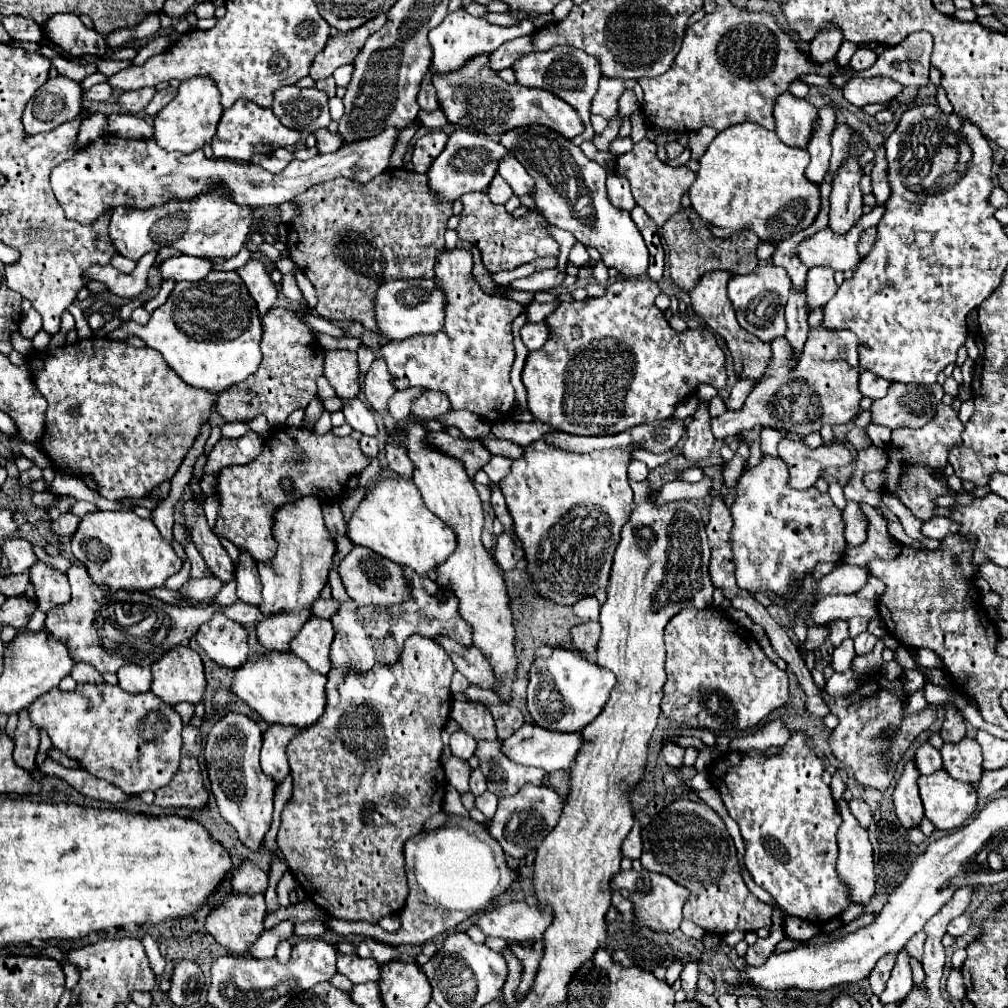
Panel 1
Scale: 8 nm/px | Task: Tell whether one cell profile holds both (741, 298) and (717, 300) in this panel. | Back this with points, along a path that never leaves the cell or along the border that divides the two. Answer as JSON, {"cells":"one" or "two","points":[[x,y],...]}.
{"cells":"two","points":[[736,274],[729,281],[728,296],[735,308],[737,321],[739,325],[742,325],[749,333],[756,335],[761,341],[770,342]]}

